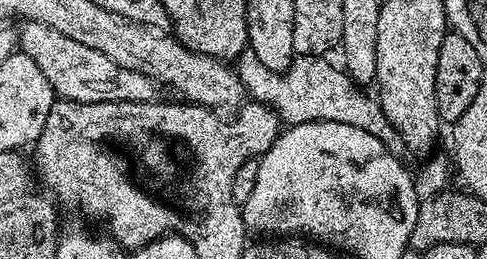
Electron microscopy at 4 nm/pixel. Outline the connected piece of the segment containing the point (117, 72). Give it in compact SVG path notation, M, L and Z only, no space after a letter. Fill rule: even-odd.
M24 21L20 26L23 27L17 30L18 49L37 64L60 99L77 103L143 103L158 99L158 85L144 73L122 68L117 60L109 60L109 56L57 32L57 28L49 28L49 24Z

